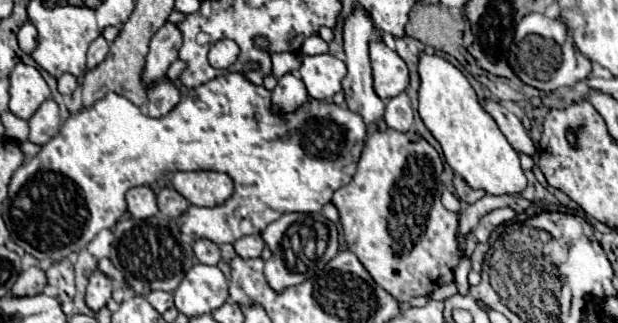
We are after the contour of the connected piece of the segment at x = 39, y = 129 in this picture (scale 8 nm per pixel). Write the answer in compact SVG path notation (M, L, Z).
M47 99L29 119L29 141L35 145L45 145L61 127L59 107L53 99Z

